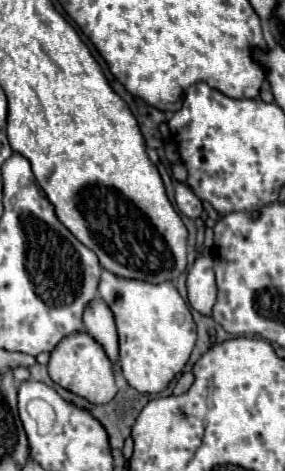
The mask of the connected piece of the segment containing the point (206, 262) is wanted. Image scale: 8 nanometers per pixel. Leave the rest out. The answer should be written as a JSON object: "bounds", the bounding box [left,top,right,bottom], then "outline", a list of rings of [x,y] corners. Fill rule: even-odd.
{"bounds":[186,256,216,316],"outline":[[[210,256],[196,258],[194,266],[188,270],[186,288],[190,306],[198,310],[202,316],[210,316],[212,306],[216,304],[216,282]]]}

